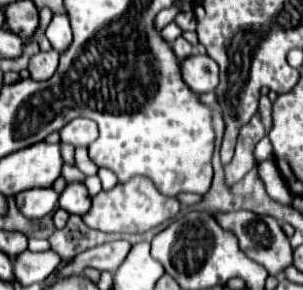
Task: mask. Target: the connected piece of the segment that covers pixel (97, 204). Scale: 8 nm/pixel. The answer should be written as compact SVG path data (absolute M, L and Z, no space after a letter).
M133 179L129 183L119 183L111 191L101 191L93 197L91 211L83 215L83 221L97 231L103 233L145 233L153 227L171 221L181 211L181 203L177 199L169 199L161 195L149 179Z

